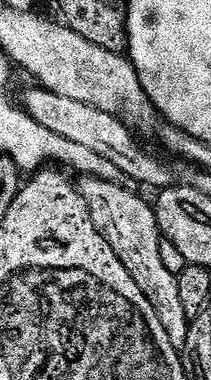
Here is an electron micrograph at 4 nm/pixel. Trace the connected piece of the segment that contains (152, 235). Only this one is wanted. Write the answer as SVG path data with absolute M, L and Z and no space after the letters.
M83 177L77 188L89 207L89 215L97 231L101 231L109 247L113 247L117 259L125 263L125 271L133 275L133 283L141 287L145 299L153 303L153 311L157 311L157 319L161 319L161 327L165 327L169 343L182 351L191 322L185 315L185 306L181 304L181 291L177 291L177 276L164 266L164 260L161 259L161 234L154 208L148 202L146 205L137 194L130 193L126 184Z

